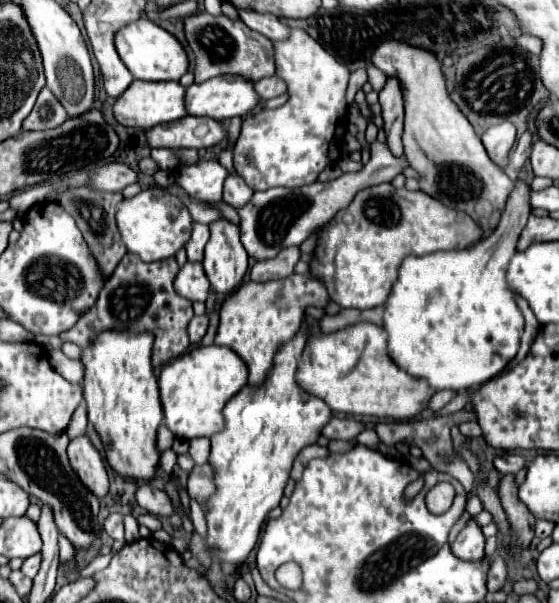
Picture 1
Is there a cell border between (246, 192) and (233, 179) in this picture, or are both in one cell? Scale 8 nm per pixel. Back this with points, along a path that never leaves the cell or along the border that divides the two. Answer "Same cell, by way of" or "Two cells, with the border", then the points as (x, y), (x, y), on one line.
Same cell, by way of (238, 192)

